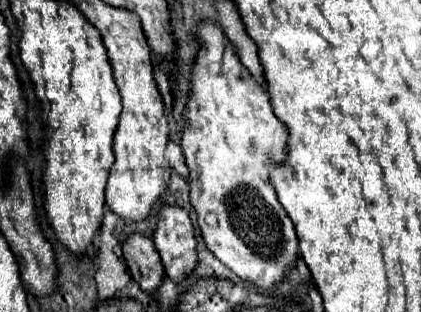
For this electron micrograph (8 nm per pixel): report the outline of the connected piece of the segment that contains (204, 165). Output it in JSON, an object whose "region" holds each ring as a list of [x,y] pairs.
{"region":[[[205,25],[205,29],[199,29],[199,37],[203,47],[191,73],[193,95],[185,111],[189,129],[181,139],[185,163],[189,167],[191,205],[197,211],[197,223],[207,249],[239,279],[255,285],[259,291],[269,291],[283,279],[285,271],[295,267],[295,261],[299,259],[299,239],[295,227],[281,207],[269,179],[269,169],[275,169],[287,161],[289,133],[273,113],[269,95],[241,65],[223,31],[213,29],[213,25]]]}

